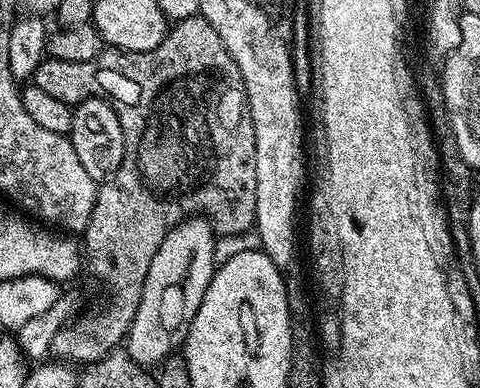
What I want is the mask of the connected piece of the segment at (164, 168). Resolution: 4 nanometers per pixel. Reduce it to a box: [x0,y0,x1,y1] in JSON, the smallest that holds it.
[31,17,256,364]

